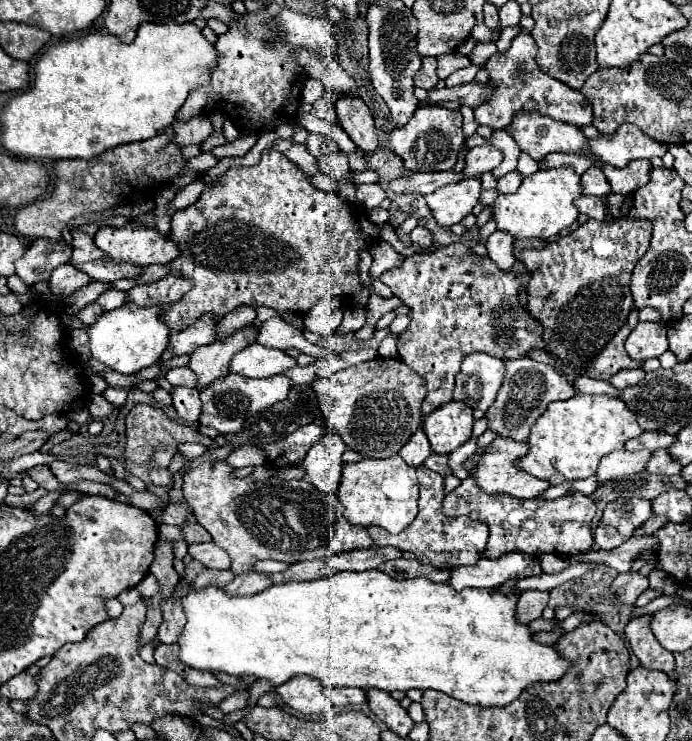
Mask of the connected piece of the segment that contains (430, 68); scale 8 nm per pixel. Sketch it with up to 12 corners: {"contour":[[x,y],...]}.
{"contour":[[423,58],[415,86],[435,88],[439,78],[435,58]]}

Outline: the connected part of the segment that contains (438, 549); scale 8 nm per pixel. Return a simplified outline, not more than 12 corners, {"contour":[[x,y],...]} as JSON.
{"contour":[[419,466],[419,514],[393,535],[371,526],[373,544],[413,552],[423,564],[479,560],[489,530],[441,514],[443,476]]}

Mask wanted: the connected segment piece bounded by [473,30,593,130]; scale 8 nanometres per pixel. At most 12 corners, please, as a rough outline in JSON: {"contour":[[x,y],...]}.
{"contour":[[523,30],[487,60],[477,124],[503,130],[537,112],[577,128],[593,108],[547,76]]}

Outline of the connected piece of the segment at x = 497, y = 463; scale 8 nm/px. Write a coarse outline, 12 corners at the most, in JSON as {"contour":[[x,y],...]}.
{"contour":[[497,438],[471,476],[487,494],[535,498],[549,482],[515,468],[525,442]]}

